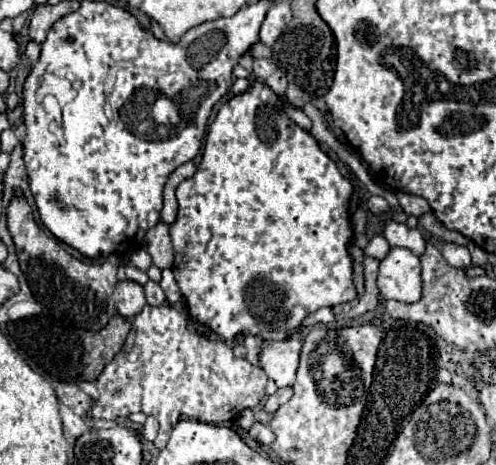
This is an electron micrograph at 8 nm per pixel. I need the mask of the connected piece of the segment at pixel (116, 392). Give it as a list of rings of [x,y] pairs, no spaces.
[[[145,305],[139,315],[135,315],[131,331],[123,349],[115,355],[111,363],[105,365],[101,377],[97,379],[99,399],[93,403],[91,415],[99,419],[127,417],[129,413],[143,411],[145,415],[155,415],[159,419],[159,433],[155,437],[155,447],[163,449],[167,445],[171,429],[181,419],[197,419],[205,423],[227,423],[241,415],[247,407],[257,407],[265,395],[267,375],[261,367],[251,365],[247,359],[237,359],[225,341],[209,341],[187,329],[187,319],[175,311],[171,305],[151,307]]]

